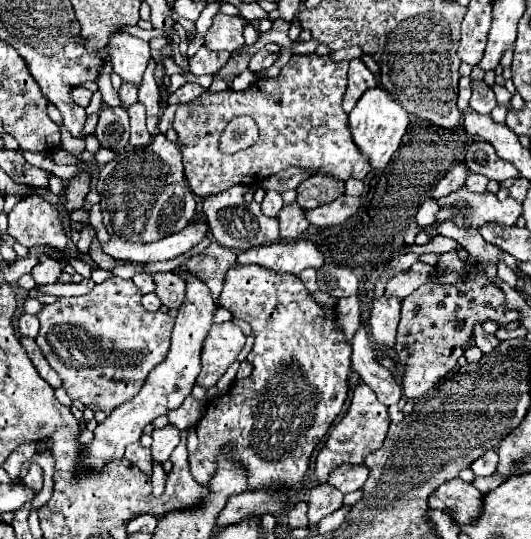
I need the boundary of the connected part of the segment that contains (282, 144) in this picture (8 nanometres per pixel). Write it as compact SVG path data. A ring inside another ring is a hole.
M294 54L280 70L278 78L260 78L248 90L204 92L198 104L182 120L182 106L176 110L172 128L178 132L182 148L184 176L196 196L218 194L236 184L256 186L266 176L278 174L290 166L310 168L314 174L330 174L340 180L364 180L372 170L370 162L358 152L350 136L348 116L340 108L346 92L348 62L332 62L330 56ZM238 114L248 114L260 128L260 142L226 156L218 150L222 128Z

